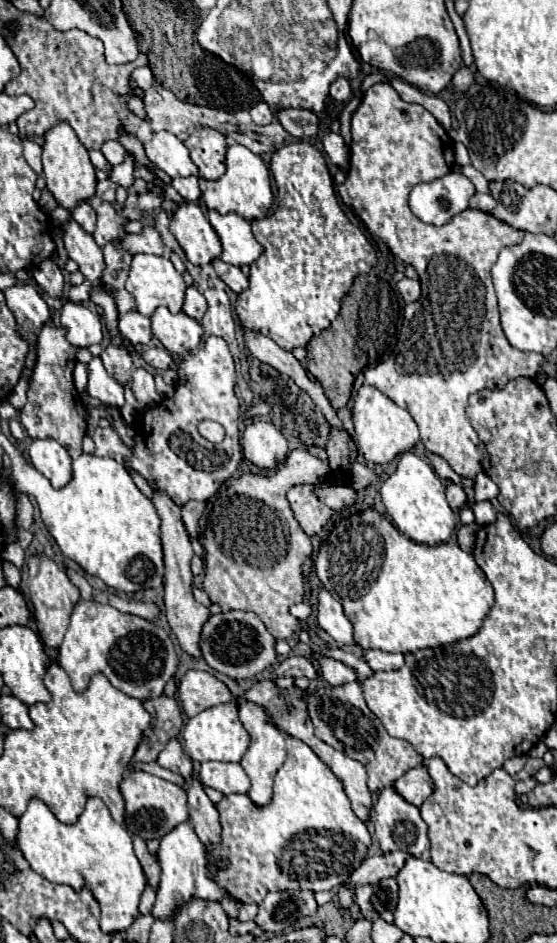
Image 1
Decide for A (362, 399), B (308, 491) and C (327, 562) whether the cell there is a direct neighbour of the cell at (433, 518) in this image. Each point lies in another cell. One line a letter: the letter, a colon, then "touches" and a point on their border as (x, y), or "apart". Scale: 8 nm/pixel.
A: touches (405, 451)
B: apart
C: touches (411, 538)

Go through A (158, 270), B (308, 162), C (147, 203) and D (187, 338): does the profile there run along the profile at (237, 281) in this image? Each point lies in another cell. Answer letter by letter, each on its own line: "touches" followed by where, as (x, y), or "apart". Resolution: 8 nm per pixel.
A: apart
B: touches (247, 287)
C: apart
D: apart

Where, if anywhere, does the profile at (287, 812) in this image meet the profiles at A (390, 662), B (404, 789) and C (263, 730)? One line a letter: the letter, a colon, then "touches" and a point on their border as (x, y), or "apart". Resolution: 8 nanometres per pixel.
A: apart
B: apart
C: touches (273, 780)

